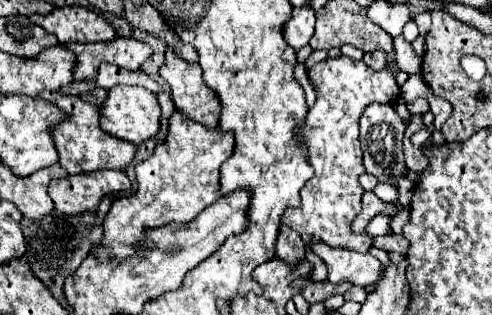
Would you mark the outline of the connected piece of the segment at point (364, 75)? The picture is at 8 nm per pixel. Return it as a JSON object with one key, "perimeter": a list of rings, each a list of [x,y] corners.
{"perimeter":[[[347,56],[327,58],[313,66],[309,76],[317,86],[317,102],[307,112],[303,126],[303,142],[309,150],[309,164],[315,168],[313,178],[301,188],[301,206],[287,208],[282,224],[297,230],[299,234],[317,236],[321,242],[333,248],[349,248],[367,252],[371,238],[361,232],[351,232],[351,222],[361,212],[363,188],[357,178],[365,172],[363,152],[359,144],[359,118],[371,102],[395,102],[401,94],[395,74],[385,70],[373,70],[363,60],[355,62]]]}

